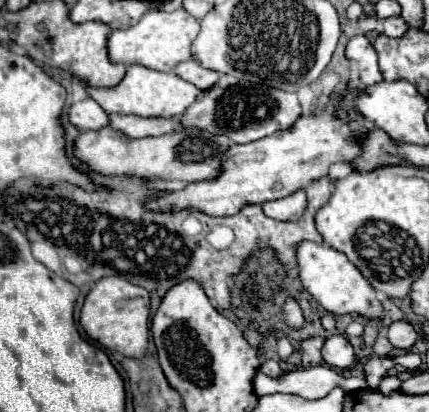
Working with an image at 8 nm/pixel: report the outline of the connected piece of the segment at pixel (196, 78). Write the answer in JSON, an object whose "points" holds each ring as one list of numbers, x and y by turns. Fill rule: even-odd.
{"points":[[189,59,189,61,183,61,175,67,175,73,193,83,195,87,199,89,211,89,211,85,215,85,219,81,219,73,213,71,213,69,205,69,201,63,197,63,195,59]]}

